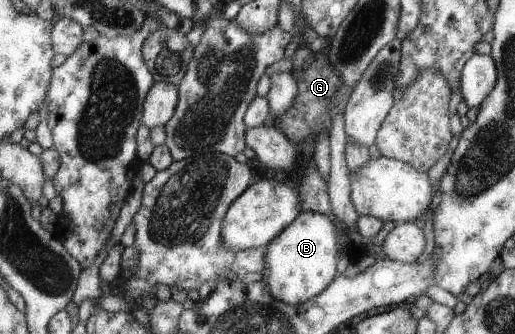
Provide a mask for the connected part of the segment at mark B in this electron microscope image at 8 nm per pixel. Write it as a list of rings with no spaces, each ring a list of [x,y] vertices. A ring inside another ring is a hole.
[[[302,212],[298,219],[266,246],[263,282],[274,299],[300,305],[320,295],[336,280],[339,276],[339,256],[339,230],[336,229],[336,223],[328,215]]]

